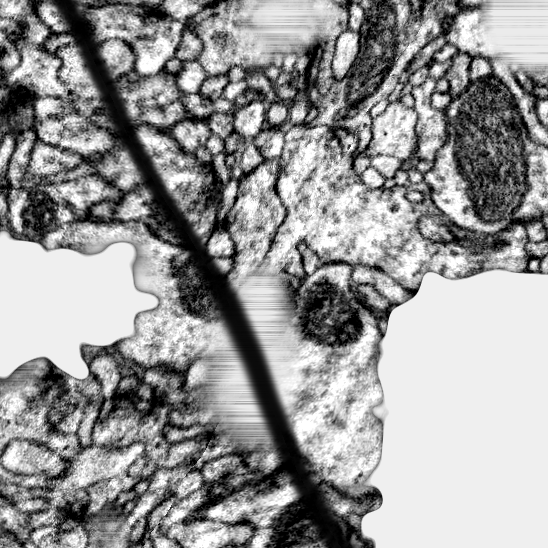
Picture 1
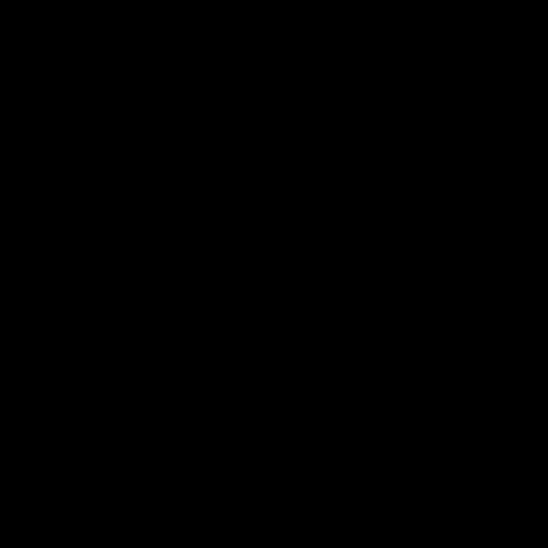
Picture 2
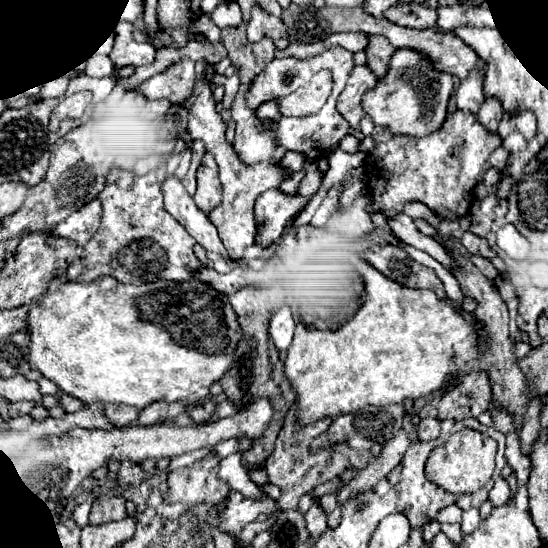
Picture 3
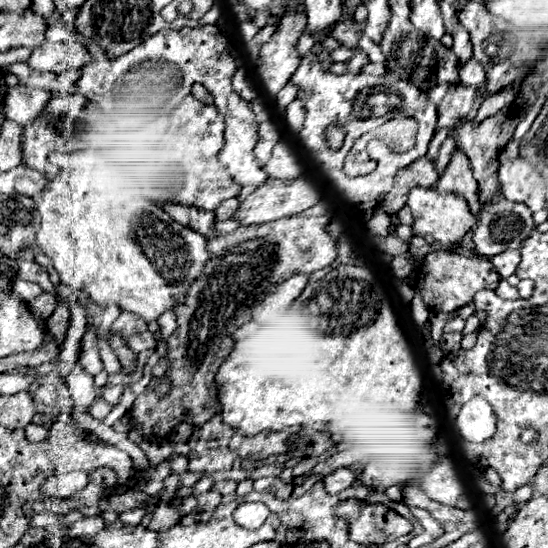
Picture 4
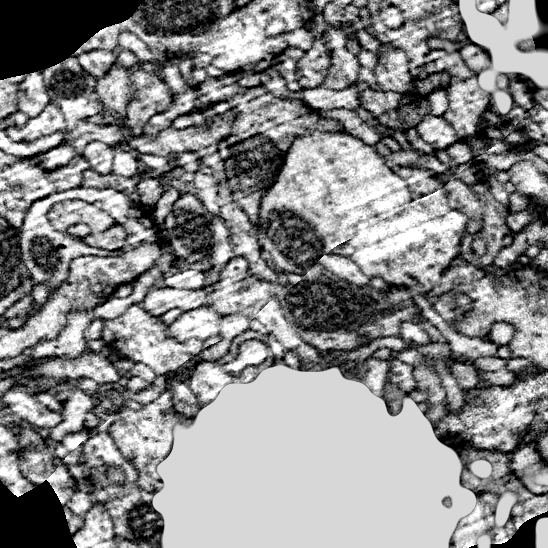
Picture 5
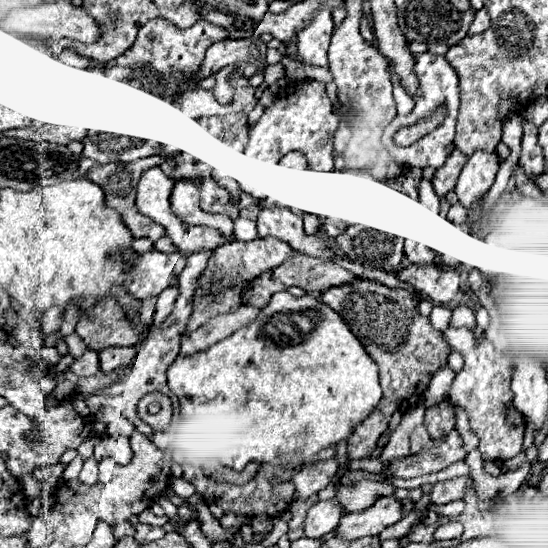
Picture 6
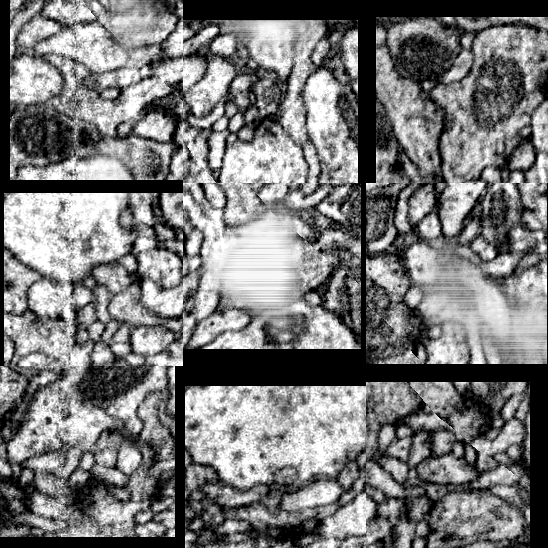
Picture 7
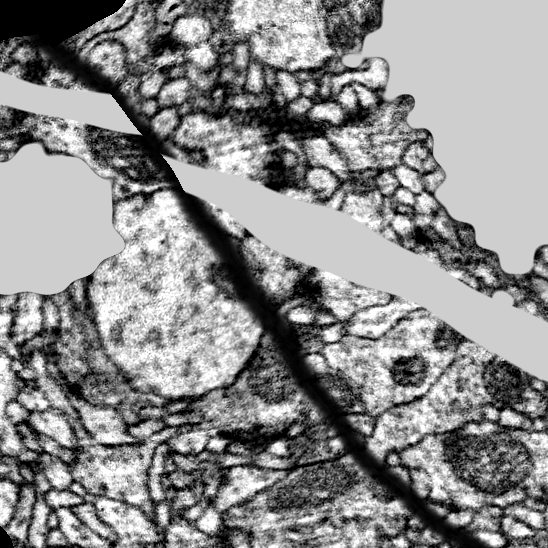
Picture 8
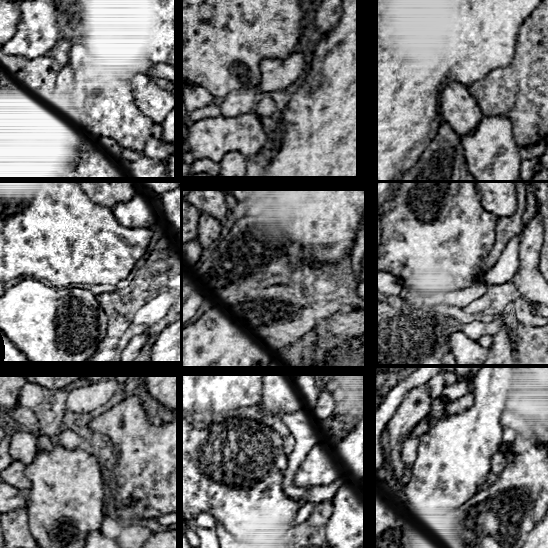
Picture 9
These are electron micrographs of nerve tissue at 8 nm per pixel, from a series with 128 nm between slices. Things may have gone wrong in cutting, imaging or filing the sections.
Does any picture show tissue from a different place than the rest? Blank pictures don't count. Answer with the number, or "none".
9

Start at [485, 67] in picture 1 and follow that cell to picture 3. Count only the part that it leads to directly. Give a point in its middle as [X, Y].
[419, 16]

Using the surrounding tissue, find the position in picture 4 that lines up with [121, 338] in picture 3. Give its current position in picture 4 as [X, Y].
[119, 250]

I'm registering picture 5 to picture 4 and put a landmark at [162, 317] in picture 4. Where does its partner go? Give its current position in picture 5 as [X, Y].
[389, 354]

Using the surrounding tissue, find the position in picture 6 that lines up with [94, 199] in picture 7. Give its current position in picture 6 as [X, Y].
[68, 204]

